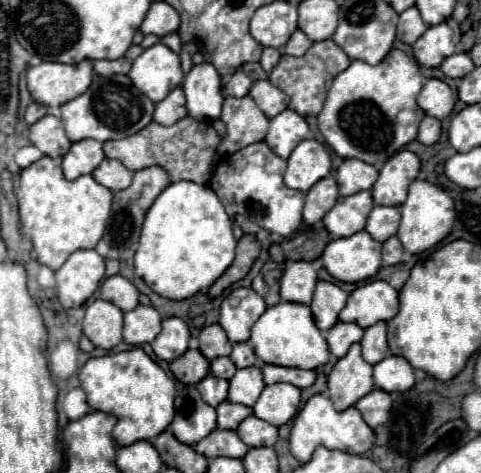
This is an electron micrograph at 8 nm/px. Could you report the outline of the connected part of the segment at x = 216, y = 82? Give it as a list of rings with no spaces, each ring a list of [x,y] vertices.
[[[203,62],[193,66],[183,80],[183,92],[187,96],[189,116],[207,122],[213,122],[221,116],[223,106],[221,76],[217,74],[213,64]]]

